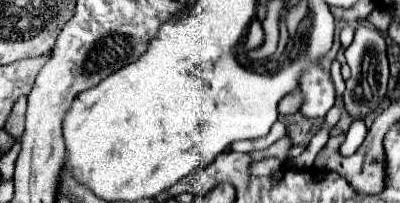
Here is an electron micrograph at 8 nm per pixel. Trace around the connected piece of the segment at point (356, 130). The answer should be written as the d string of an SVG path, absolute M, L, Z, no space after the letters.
M355 120L345 134L345 140L339 146L339 154L341 156L351 156L353 152L357 152L357 148L365 140L365 134L367 134L367 128L365 128L363 120Z

